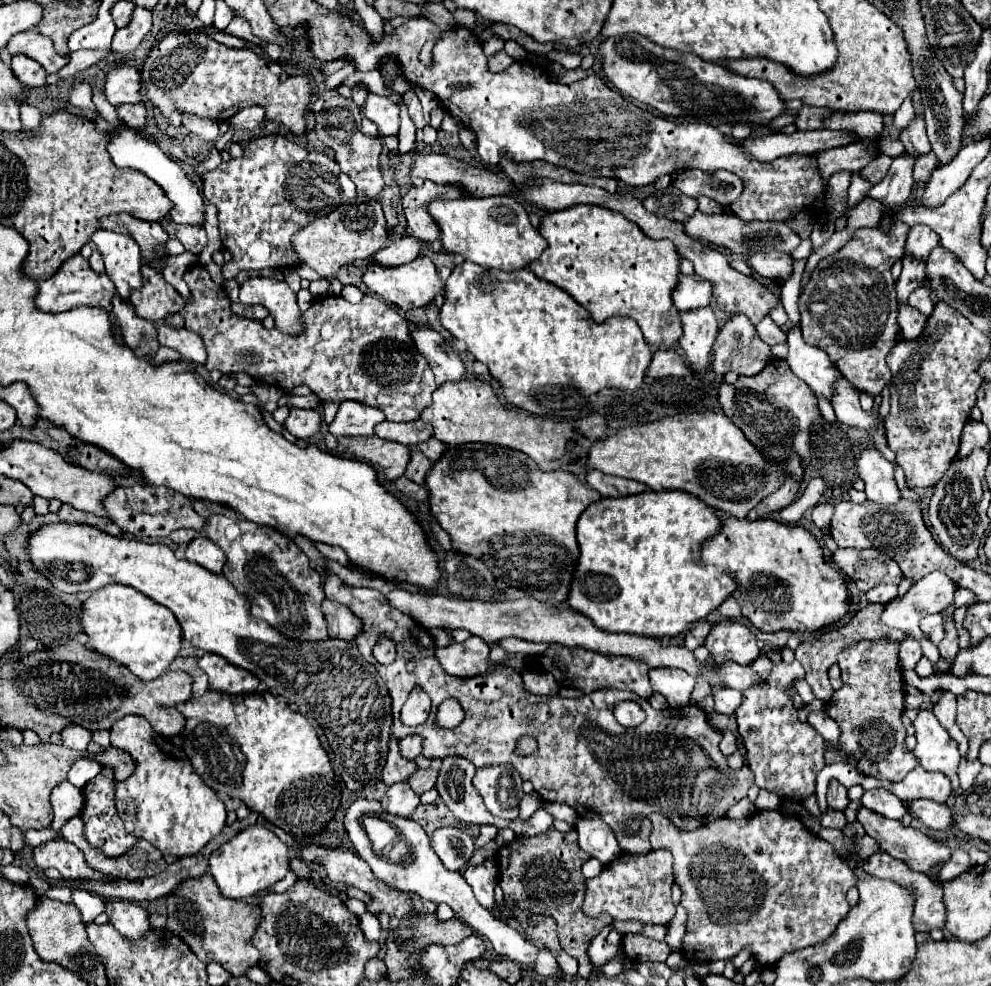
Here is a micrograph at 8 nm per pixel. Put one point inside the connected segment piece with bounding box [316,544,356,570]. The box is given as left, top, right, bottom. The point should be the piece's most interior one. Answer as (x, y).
(333, 552)

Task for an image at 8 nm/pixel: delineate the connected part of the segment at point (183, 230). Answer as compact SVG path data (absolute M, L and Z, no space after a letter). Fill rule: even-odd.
M162 218L162 228L166 228L168 238L176 238L184 244L184 248L192 254L200 254L206 246L206 230L204 228L190 228L186 224L174 224L174 220Z

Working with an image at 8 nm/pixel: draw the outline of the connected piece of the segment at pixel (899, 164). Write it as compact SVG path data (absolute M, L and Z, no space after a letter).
M908 152L894 156L890 170L882 178L882 182L872 186L868 196L882 202L888 208L904 206L904 202L910 196L910 190L914 186L914 180L912 180L914 162L916 162L916 156L908 154Z

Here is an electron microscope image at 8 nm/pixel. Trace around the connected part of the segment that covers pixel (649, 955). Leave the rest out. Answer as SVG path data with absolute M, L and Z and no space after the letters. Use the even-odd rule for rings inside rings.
M638 934L624 936L624 950L634 962L666 962L672 953L665 941L657 941Z

